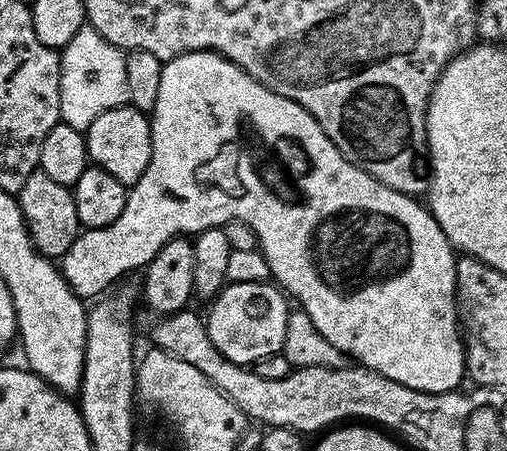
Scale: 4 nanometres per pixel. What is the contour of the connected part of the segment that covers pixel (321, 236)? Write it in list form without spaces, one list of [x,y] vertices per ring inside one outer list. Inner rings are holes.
[[[187,52],[183,56],[178,56],[172,60],[166,61],[163,65],[163,73],[161,74],[161,86],[157,89],[157,106],[154,112],[149,116],[151,122],[151,157],[149,158],[149,166],[145,166],[145,174],[141,174],[141,178],[136,184],[130,185],[127,201],[125,202],[125,210],[121,210],[121,214],[115,219],[114,223],[108,228],[90,228],[80,231],[79,237],[73,242],[73,246],[69,246],[69,250],[61,258],[61,271],[63,277],[66,278],[68,286],[76,292],[81,298],[87,296],[100,297],[101,293],[113,280],[119,280],[126,272],[135,272],[146,269],[151,260],[164,248],[171,240],[176,238],[191,238],[196,234],[209,230],[210,228],[222,228],[224,224],[228,224],[230,220],[240,220],[245,222],[252,230],[257,241],[258,251],[262,252],[267,260],[267,265],[271,271],[274,283],[292,301],[296,300],[298,307],[302,311],[307,312],[309,318],[312,319],[314,326],[329,342],[344,354],[349,354],[352,361],[358,362],[364,368],[372,368],[377,374],[385,374],[385,378],[393,378],[393,382],[401,382],[401,386],[409,386],[418,392],[454,392],[460,387],[459,384],[465,380],[465,345],[461,335],[461,325],[459,323],[459,313],[455,307],[455,261],[457,253],[452,248],[451,243],[445,238],[445,234],[441,230],[441,226],[435,219],[432,218],[430,211],[422,203],[419,204],[418,199],[412,198],[408,193],[398,192],[393,190],[389,185],[383,184],[377,178],[373,178],[363,168],[358,168],[351,161],[345,159],[341,154],[341,150],[337,150],[337,146],[333,146],[333,142],[325,134],[325,130],[321,130],[319,123],[311,117],[308,112],[303,109],[297,102],[293,102],[289,98],[285,98],[281,94],[277,94],[273,90],[269,90],[261,82],[257,82],[249,74],[245,74],[245,70],[241,70],[232,60],[227,60],[224,56],[220,56],[217,52]]]

